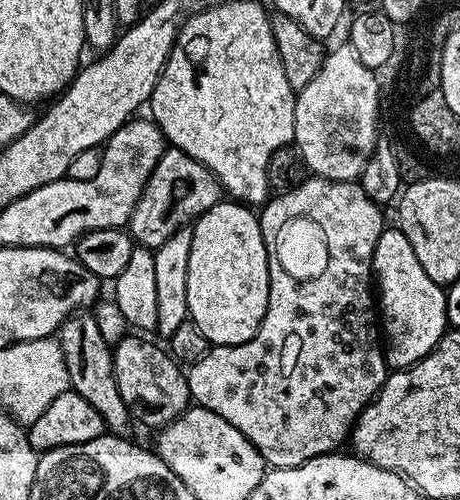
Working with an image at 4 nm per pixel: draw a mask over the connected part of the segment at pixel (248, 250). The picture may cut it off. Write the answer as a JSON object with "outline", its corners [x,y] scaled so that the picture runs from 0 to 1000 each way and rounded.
{"outline":[[[483,400],[426,436],[413,464],[411,636],[459,688],[513,692],[539,684],[572,646],[589,566],[557,422],[517,400]]]}

